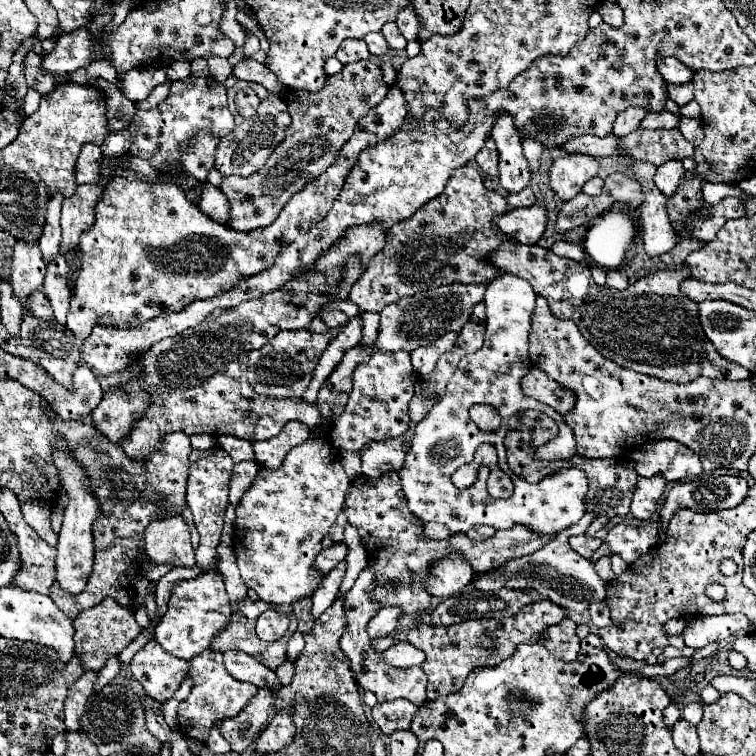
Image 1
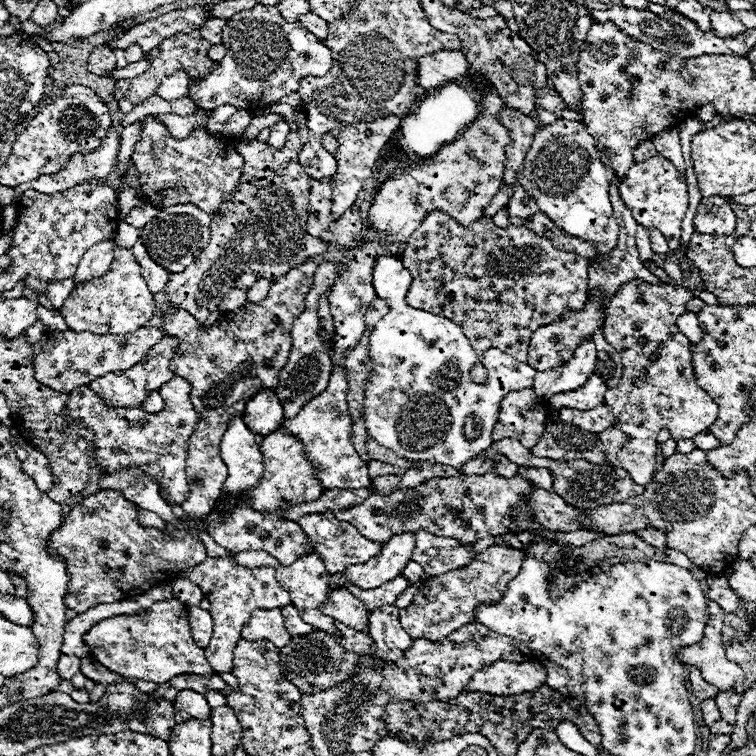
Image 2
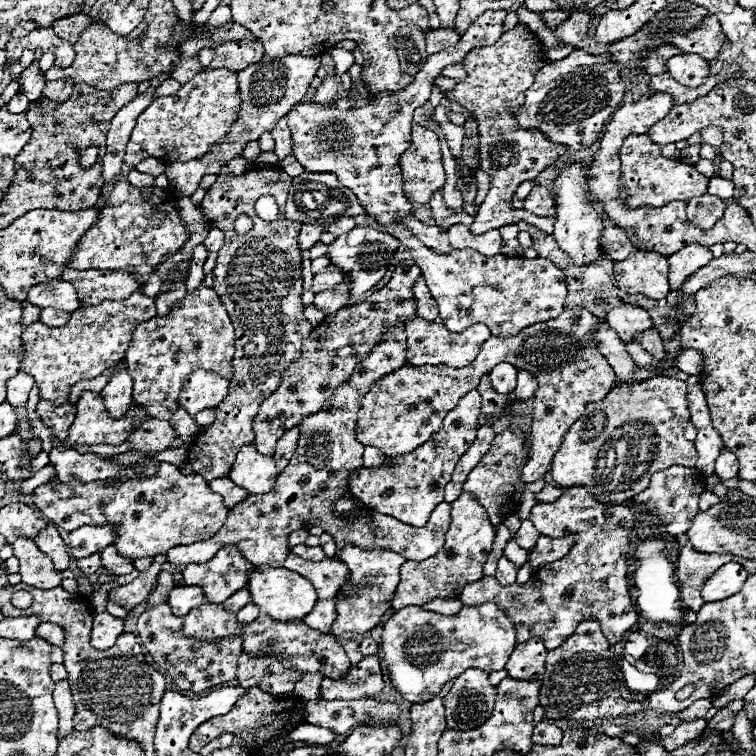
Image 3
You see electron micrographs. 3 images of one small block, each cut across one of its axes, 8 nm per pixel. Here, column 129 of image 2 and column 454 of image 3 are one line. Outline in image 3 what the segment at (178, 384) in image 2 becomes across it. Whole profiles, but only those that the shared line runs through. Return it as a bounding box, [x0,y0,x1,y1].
[350,390,480,526]

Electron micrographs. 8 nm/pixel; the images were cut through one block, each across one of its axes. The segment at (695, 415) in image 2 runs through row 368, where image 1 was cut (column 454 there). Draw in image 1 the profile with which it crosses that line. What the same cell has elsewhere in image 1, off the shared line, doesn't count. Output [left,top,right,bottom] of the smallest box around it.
[408,600,568,700]

